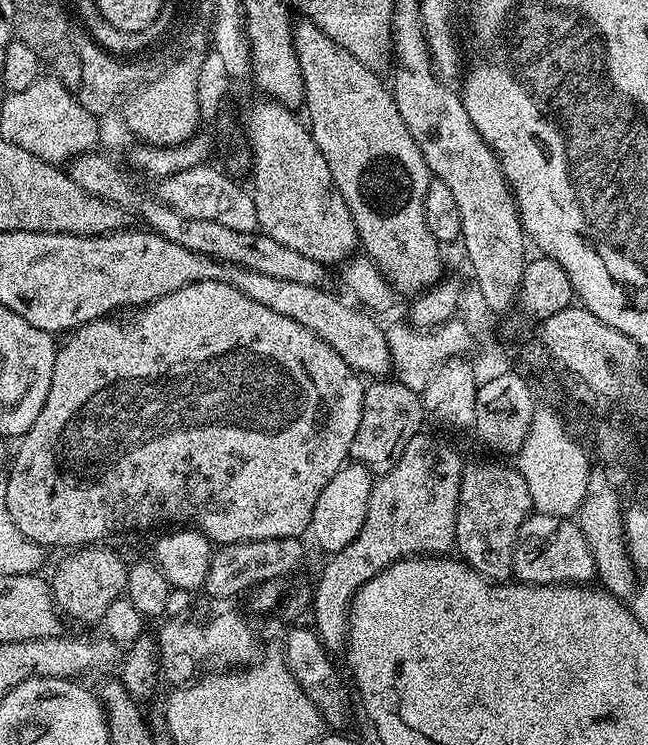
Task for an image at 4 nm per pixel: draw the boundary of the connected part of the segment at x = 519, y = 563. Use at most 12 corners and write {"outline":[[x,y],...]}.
{"outline":[[533,511],[518,530],[515,579],[580,584],[596,576],[577,521]]}

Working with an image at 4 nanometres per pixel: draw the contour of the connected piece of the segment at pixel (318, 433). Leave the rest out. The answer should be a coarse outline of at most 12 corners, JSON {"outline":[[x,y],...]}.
{"outline":[[226,282],[57,347],[45,550],[303,537],[365,385]]}

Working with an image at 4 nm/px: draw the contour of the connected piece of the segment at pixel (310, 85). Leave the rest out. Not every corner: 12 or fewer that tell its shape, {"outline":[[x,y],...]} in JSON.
{"outline":[[292,33],[310,131],[363,255],[408,298],[445,275],[434,179],[375,67]]}

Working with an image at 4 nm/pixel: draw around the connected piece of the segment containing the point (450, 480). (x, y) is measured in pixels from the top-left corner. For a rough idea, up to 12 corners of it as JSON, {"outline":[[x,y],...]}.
{"outline":[[410,438],[372,485],[358,538],[310,592],[315,633],[348,643],[348,609],[400,560],[456,542],[466,460]]}

